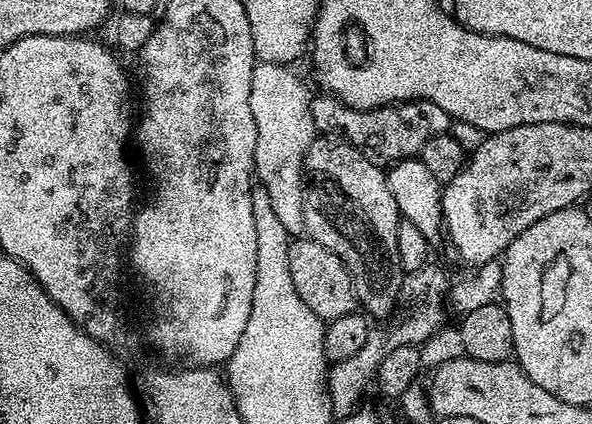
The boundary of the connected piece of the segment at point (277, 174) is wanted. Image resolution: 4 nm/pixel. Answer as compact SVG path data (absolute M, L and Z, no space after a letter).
M257 62L254 77L250 81L250 113L254 113L256 126L256 166L255 178L270 193L271 204L275 216L282 221L282 226L289 236L300 237L304 230L304 155L308 146L317 138L318 132L312 120L312 99L308 95L308 87L292 72L291 66L283 63Z

